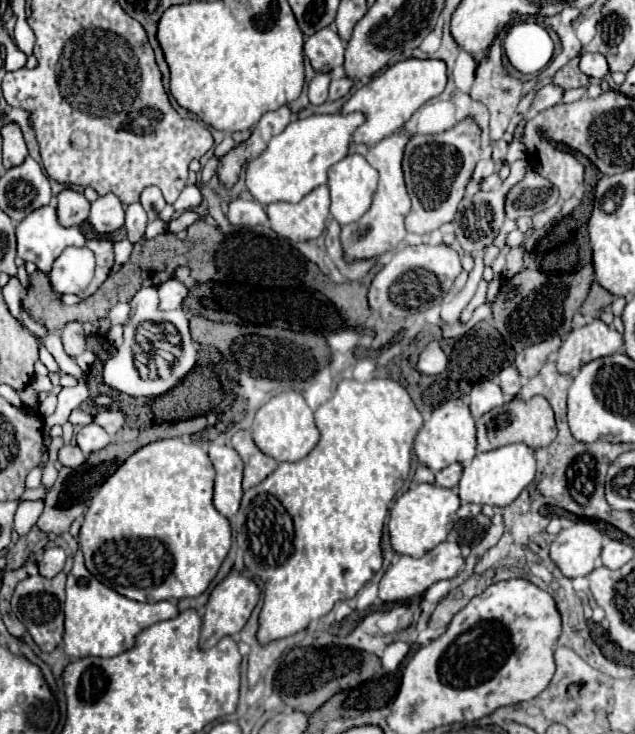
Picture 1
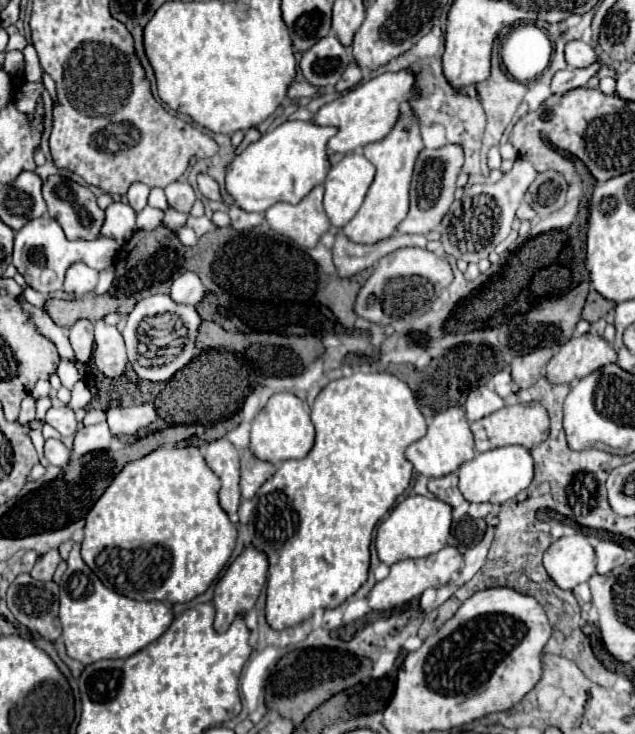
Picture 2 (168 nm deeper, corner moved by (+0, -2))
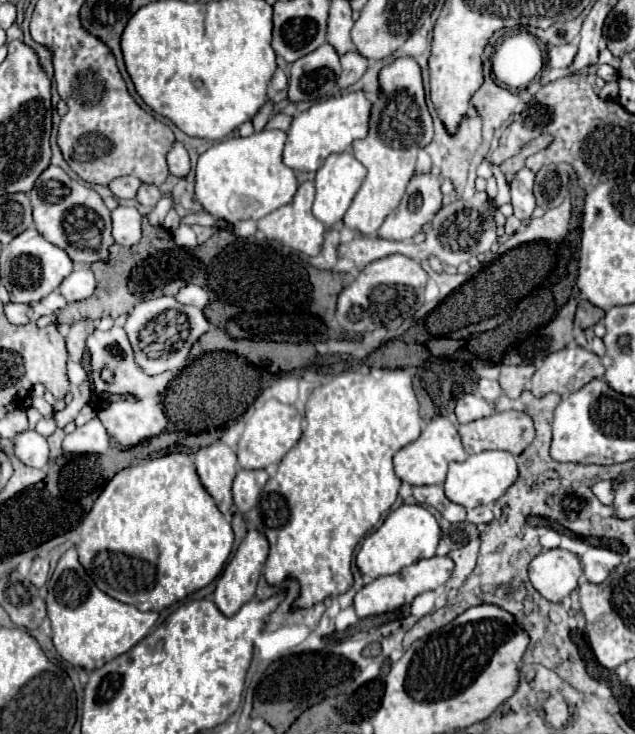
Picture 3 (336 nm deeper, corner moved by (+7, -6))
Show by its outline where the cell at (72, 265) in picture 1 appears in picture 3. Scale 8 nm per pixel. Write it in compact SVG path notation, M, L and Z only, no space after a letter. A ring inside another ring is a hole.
M89 266L75 268L59 286L59 292L67 298L67 302L79 302L93 294L95 290L95 276Z

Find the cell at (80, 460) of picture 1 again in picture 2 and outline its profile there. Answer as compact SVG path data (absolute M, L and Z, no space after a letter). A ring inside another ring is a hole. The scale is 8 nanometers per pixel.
M48 438L46 444L44 444L44 456L46 456L46 460L50 464L64 468L68 464L68 460L70 460L70 450L60 440Z

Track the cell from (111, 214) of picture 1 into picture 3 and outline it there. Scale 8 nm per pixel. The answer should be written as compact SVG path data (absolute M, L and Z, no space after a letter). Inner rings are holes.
M117 206L111 212L113 240L121 246L133 246L141 240L141 212L131 206Z

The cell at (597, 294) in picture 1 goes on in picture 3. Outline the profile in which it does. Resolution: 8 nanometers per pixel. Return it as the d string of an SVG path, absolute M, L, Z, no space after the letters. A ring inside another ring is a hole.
M581 300L579 308L577 308L577 314L575 314L575 326L581 328L581 330L585 330L589 326L595 326L603 316L605 316L605 312L601 308L593 306L587 300Z

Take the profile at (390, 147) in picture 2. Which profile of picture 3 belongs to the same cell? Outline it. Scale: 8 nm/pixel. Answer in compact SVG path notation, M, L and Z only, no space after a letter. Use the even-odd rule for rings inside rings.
M397 58L381 70L379 82L385 108L381 114L371 114L367 138L355 140L351 146L353 156L367 168L367 178L353 198L343 222L345 228L361 234L377 234L381 222L399 206L405 186L415 172L419 146L433 140L433 120L427 112L419 64L413 58Z

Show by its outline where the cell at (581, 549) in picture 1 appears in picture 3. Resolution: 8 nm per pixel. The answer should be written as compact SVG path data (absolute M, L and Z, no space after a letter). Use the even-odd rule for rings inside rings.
M553 548L537 554L529 564L529 580L549 602L561 602L569 596L579 582L581 560L577 554Z

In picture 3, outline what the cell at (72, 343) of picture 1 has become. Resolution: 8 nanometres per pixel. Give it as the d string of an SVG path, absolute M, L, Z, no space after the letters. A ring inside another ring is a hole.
M86 319L82 322L77 322L69 328L67 334L67 354L73 362L81 362L81 356L85 352L85 340L87 336L94 331L93 321Z

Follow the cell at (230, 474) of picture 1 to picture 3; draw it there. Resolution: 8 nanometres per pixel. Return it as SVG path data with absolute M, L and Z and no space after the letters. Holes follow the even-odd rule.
M213 442L195 452L195 466L205 490L213 496L217 508L231 516L231 484L237 474L237 456L233 448L223 442Z

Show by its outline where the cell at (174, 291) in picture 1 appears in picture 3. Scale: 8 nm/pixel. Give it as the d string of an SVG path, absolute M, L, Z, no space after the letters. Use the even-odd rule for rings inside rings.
M187 284L187 286L179 288L175 298L181 304L191 304L191 306L197 306L197 308L205 308L207 302L209 302L207 292L201 286L195 286L195 284Z

